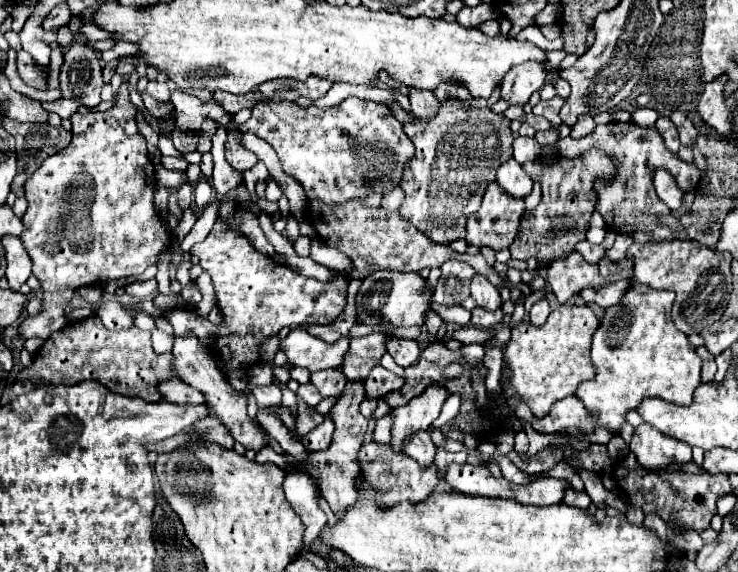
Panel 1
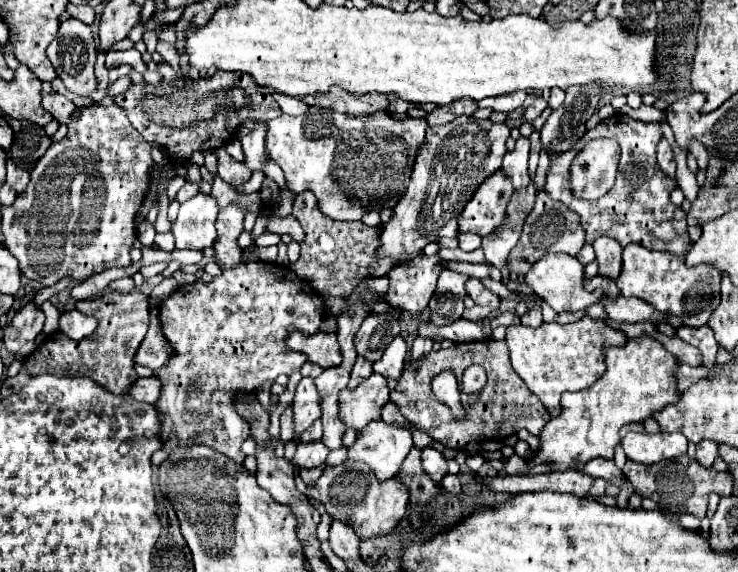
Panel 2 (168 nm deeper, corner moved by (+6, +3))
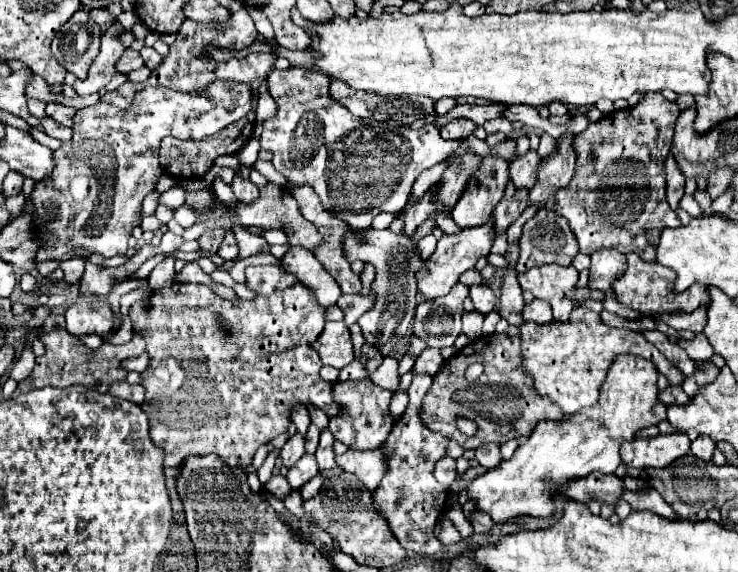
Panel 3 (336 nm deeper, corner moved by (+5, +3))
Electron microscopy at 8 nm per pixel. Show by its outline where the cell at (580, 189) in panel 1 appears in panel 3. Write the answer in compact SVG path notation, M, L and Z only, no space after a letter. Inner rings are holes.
M539 210L537 218L531 218L523 226L523 236L521 236L521 256L517 262L517 272L525 272L533 266L543 266L543 264L559 264L559 266L571 266L573 258L577 256L577 240L573 232L567 226L567 220L557 216L551 210Z

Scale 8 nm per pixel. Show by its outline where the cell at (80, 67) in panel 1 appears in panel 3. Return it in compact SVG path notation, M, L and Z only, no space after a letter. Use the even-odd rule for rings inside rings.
M79 10L53 38L53 56L67 72L73 72L79 80L85 80L87 70L99 52L101 36L103 30L89 16L89 10Z

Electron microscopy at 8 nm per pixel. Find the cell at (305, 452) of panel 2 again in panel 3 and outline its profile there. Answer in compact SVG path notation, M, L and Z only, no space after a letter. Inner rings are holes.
M305 454L289 472L287 472L287 480L289 480L289 486L293 490L299 490L305 482L309 482L313 476L317 474L317 462L313 456Z

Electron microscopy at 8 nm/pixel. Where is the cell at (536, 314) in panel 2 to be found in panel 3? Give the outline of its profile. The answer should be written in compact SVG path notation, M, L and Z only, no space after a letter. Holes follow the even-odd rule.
M533 300L531 304L527 304L523 310L523 318L533 320L535 324L549 324L549 320L553 320L551 308L549 304L545 304L545 300Z

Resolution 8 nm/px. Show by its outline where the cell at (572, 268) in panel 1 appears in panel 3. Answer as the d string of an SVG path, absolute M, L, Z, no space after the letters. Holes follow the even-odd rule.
M547 264L547 266L535 266L523 274L519 274L519 286L523 290L529 290L535 298L547 300L553 308L553 318L563 322L569 318L573 310L573 300L565 298L565 292L575 288L579 272L573 266L559 266L559 264Z

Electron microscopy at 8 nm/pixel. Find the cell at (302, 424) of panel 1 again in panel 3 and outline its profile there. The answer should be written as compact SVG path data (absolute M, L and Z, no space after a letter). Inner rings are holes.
M311 424L309 432L305 436L305 450L307 450L307 454L315 454L317 444L319 444L319 434L321 434L321 430L315 424Z

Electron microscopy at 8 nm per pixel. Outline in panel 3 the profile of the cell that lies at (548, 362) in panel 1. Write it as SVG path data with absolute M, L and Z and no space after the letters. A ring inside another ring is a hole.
M585 306L573 308L571 318L567 322L553 320L545 326L537 326L535 322L523 322L521 338L525 372L535 380L537 392L541 396L547 396L565 414L575 414L581 408L597 404L607 370L611 368L613 358L621 354L633 354L651 360L657 372L663 374L671 386L681 386L685 380L683 372L675 368L651 342L647 342L641 332L633 332L633 342L629 342L623 330L603 324L601 316Z

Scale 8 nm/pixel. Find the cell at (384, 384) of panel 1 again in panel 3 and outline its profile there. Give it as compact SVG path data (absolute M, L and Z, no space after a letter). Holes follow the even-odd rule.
M357 380L357 382L337 382L335 384L335 400L345 408L345 412L329 422L329 430L335 440L343 442L351 450L373 450L381 448L385 438L393 428L393 416L389 412L391 392L375 386L371 380Z

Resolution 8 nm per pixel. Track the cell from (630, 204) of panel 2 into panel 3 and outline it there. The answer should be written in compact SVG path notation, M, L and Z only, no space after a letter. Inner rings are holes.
M657 92L645 94L637 106L615 110L603 116L599 122L589 124L581 134L575 136L573 150L577 152L577 168L569 188L557 192L547 202L549 210L555 210L567 218L569 228L577 236L579 252L593 254L601 248L615 248L621 254L637 254L645 262L655 260L657 240L665 226L681 226L677 214L669 208L665 200L665 160L671 148L673 124L679 116L679 106Z

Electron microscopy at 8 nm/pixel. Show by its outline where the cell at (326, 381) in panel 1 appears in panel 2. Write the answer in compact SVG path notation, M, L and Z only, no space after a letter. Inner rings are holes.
M302 378L294 394L294 442L298 442L298 436L320 418L320 412L320 394L316 392L314 380Z

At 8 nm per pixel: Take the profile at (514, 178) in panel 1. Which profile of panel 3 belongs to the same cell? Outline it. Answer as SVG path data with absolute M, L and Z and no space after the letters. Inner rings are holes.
M535 150L515 158L509 166L511 180L517 188L533 188L537 182L537 164L541 164L541 156Z

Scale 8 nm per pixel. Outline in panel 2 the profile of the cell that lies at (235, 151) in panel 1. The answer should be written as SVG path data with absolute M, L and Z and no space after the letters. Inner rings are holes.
M216 148L216 156L218 156L218 174L220 174L220 178L224 182L228 182L228 184L240 184L240 182L250 180L252 172L246 168L246 164L234 160L226 152L226 148Z

